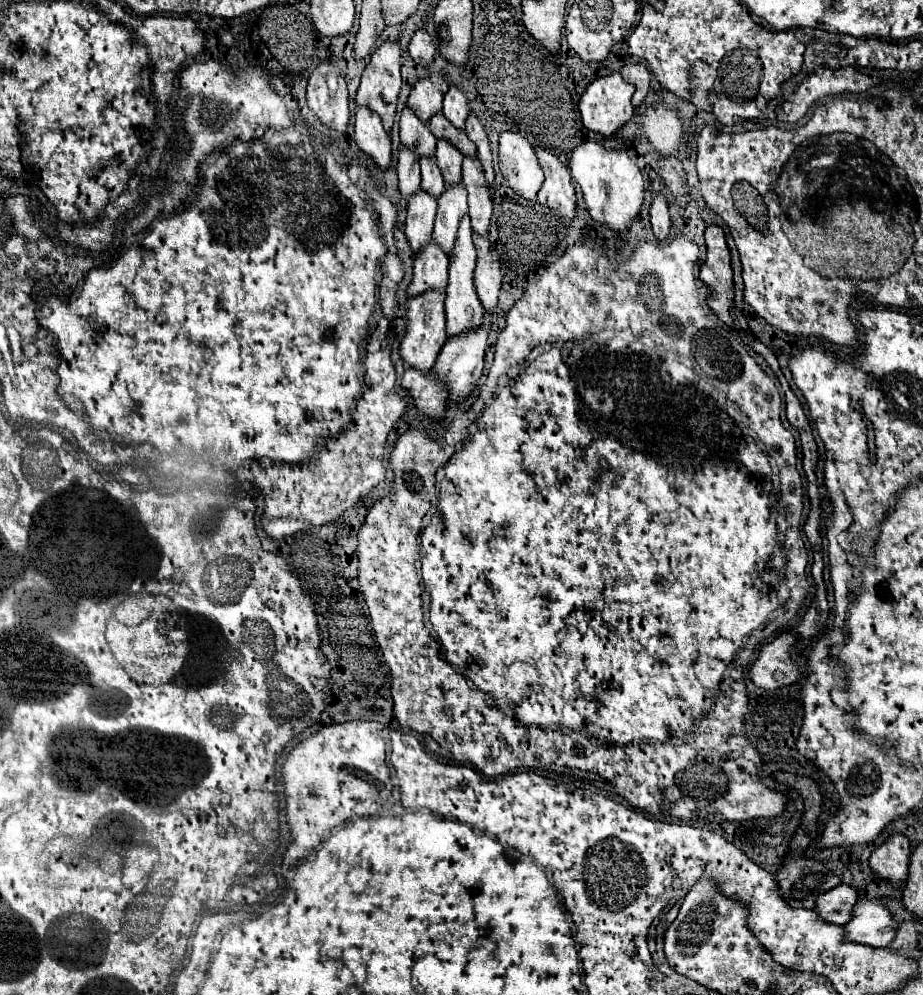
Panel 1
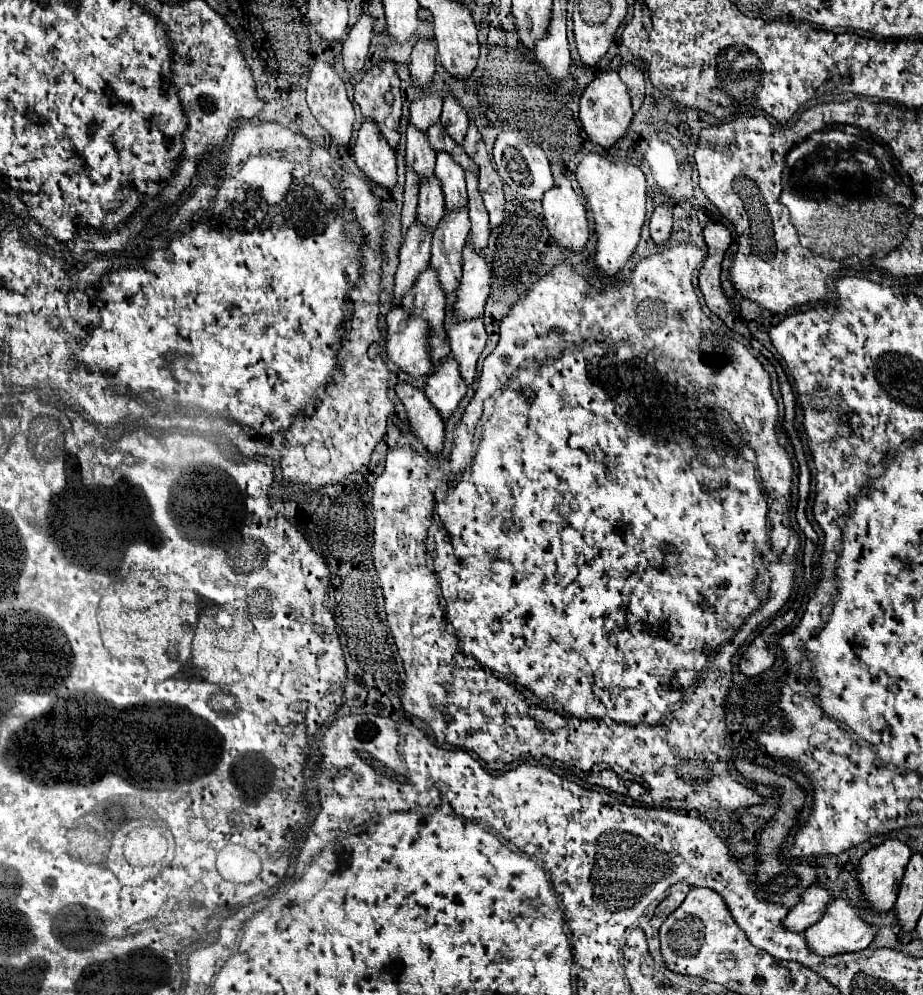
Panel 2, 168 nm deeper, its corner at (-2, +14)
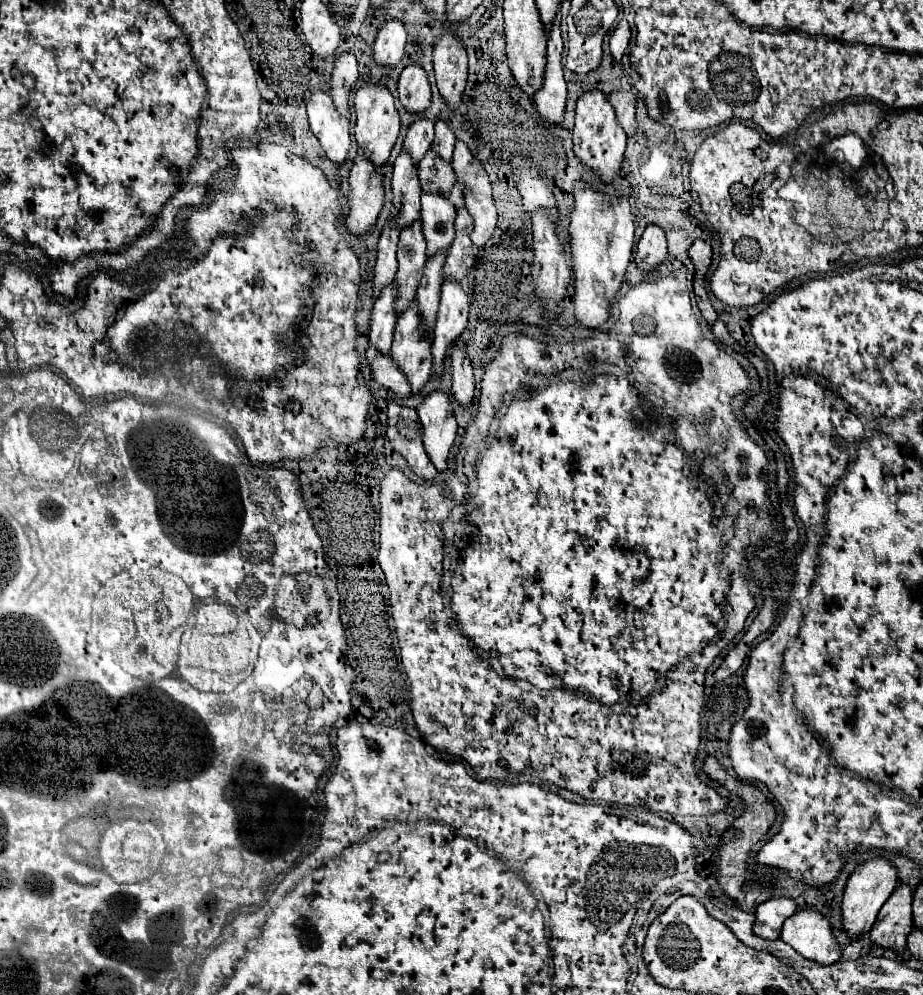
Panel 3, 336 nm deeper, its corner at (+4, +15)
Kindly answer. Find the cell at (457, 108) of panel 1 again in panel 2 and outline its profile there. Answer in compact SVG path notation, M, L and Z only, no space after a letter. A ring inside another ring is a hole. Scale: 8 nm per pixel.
M446 99L444 101L444 109L442 109L442 119L440 121L444 125L444 131L456 143L464 141L464 133L468 129L468 115L466 115L464 107L456 99Z

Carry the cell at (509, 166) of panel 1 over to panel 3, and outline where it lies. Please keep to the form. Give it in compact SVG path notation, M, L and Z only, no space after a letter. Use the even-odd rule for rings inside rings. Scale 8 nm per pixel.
M524 168L518 174L516 188L524 200L526 212L532 212L534 208L540 208L540 206L556 208L556 200L554 200L554 194L552 194L548 182L544 178L536 176L530 168Z

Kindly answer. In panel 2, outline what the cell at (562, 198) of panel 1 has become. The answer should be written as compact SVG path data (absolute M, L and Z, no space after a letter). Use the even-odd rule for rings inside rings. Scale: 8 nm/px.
M552 165L554 187L542 199L542 215L550 237L570 253L582 253L588 241L586 209L572 189L572 181L558 165Z

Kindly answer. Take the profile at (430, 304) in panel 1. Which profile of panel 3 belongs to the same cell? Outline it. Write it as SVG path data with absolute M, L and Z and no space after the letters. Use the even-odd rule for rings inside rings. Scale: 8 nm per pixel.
M370 346L366 356L372 366L372 376L380 386L392 390L398 396L410 396L410 382L390 354L382 354L376 346Z

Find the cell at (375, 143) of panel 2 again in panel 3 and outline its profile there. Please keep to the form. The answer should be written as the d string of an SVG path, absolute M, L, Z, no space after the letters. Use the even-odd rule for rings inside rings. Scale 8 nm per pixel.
M358 150L350 170L350 214L346 218L350 234L364 234L376 222L384 206L384 186L378 166Z

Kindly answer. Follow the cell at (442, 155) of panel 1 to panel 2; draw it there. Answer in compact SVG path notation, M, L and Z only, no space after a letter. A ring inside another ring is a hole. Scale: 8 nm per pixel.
M442 151L436 157L434 175L440 177L440 185L444 189L444 209L460 209L460 205L464 205L466 201L464 171L460 169L460 165L456 165L454 159Z

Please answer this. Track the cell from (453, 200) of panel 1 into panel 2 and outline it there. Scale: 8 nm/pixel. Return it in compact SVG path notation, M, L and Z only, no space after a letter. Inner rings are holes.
M468 209L450 211L442 217L438 229L432 237L432 257L430 267L440 273L440 285L444 285L444 295L458 287L462 277L462 247L470 231Z

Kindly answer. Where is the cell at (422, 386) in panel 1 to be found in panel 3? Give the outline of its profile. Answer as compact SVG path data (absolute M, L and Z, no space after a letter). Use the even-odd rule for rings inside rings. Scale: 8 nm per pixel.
M394 400L388 402L388 440L392 442L394 450L400 452L408 464L426 480L432 480L438 470L430 462L424 444L422 444L422 424L414 408L400 406Z

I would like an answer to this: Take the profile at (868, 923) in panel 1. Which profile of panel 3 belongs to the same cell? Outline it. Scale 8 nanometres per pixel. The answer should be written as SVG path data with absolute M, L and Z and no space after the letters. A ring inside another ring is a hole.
M812 908L798 910L790 916L780 938L804 958L820 964L834 964L842 956L842 948L834 938L830 920Z

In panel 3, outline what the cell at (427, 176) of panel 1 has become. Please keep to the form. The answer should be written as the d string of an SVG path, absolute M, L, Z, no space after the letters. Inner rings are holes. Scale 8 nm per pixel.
M422 220L412 222L410 226L404 226L400 232L400 244L398 244L398 312L410 304L410 300L416 296L418 280L422 278L422 268L426 262L426 238L422 234Z

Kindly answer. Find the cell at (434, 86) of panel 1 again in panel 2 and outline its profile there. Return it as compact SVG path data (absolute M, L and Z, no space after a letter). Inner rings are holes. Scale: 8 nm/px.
M438 93L416 99L410 105L410 123L416 125L416 129L420 129L422 133L426 133L430 125L438 123L440 111L442 111L442 97Z

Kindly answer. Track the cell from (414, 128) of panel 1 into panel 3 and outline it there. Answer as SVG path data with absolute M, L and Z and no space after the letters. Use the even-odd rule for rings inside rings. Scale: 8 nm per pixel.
M402 150L394 162L392 192L394 192L394 206L400 210L400 214L398 214L400 228L418 220L422 186L420 186L420 178L418 178L418 166L412 162L412 158L406 150Z

